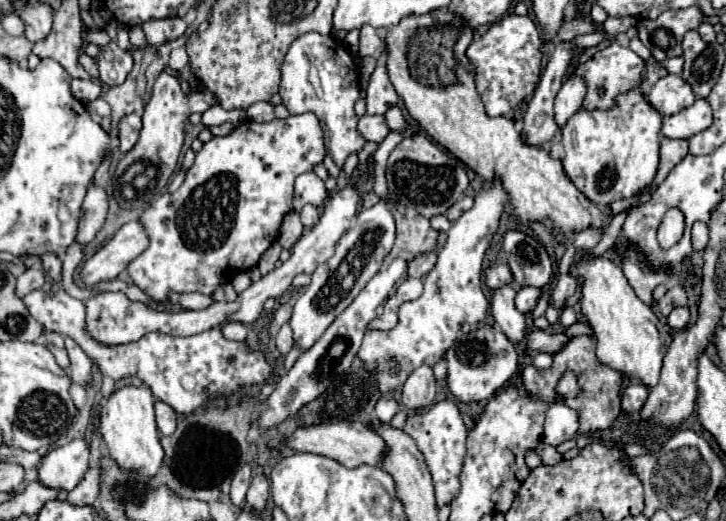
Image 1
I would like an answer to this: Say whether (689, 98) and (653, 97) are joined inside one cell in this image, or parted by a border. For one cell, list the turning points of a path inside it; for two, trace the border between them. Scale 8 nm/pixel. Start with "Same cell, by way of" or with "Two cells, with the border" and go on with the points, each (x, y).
Same cell, by way of (681, 96)

